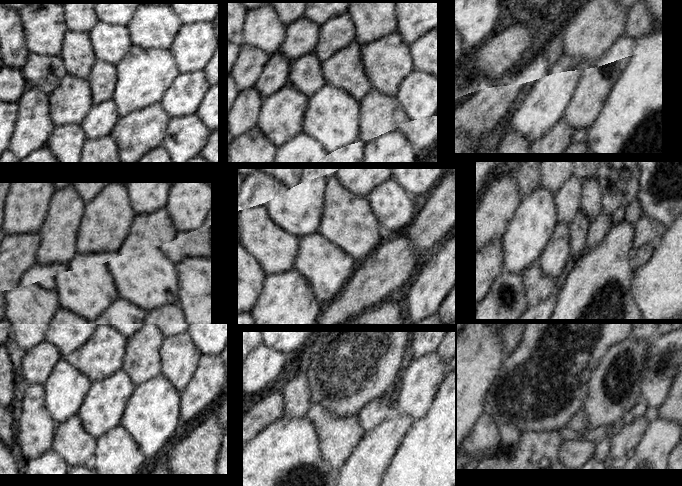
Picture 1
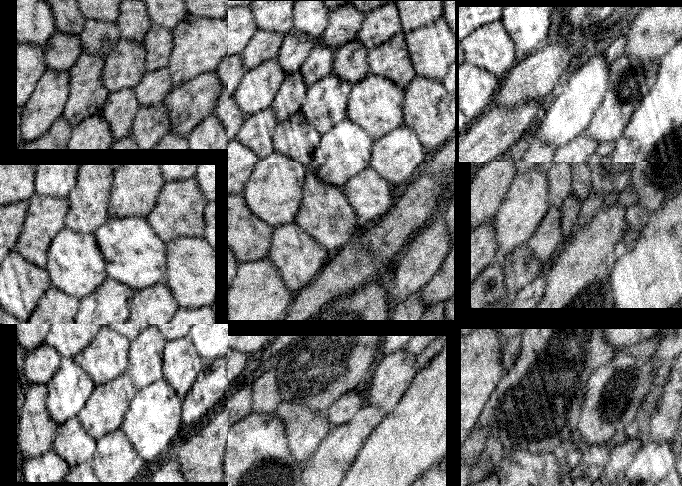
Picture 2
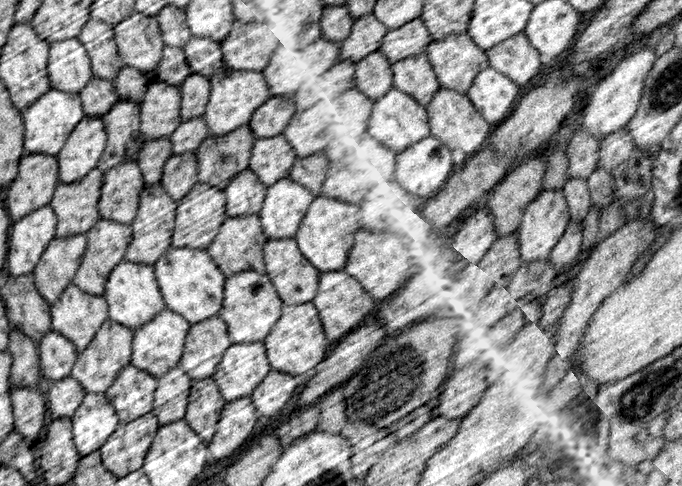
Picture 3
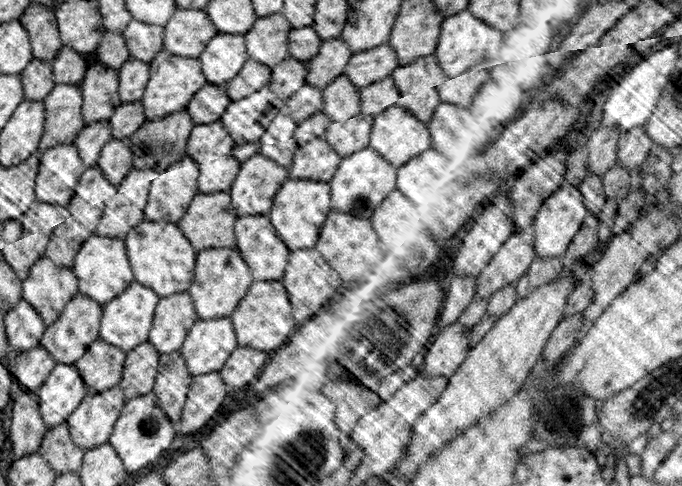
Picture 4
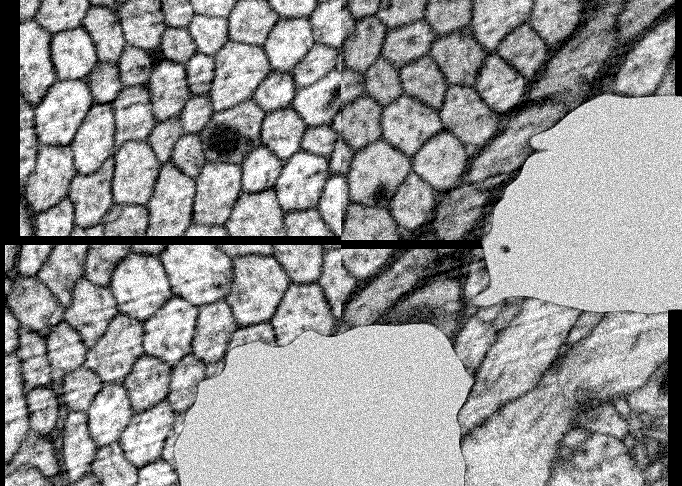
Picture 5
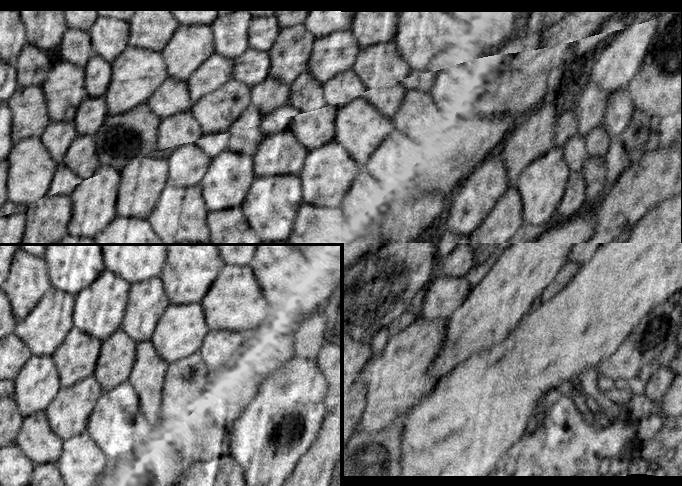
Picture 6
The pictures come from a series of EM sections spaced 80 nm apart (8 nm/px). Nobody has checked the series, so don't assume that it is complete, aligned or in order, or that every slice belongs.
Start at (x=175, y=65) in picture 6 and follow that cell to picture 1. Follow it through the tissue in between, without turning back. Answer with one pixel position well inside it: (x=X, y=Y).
(x=196, y=44)

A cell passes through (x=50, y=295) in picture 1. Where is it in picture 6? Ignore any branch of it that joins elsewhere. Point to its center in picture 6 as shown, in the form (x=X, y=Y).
(x=27, y=279)

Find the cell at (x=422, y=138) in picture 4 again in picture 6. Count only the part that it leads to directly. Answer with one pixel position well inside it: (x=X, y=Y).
(x=359, y=128)

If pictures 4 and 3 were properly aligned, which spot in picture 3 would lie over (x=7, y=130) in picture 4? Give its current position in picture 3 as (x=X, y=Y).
(x=63, y=150)

